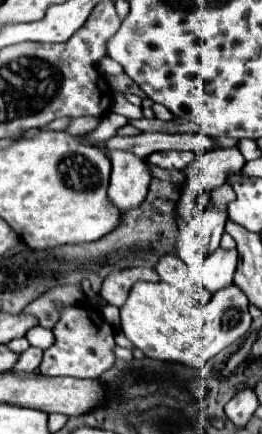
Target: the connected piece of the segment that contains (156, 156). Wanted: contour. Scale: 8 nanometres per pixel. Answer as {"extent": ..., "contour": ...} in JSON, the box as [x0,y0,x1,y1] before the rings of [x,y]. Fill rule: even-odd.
{"extent":[148,151,196,171],"contour":[[[158,151],[158,153],[152,153],[148,157],[150,163],[162,167],[162,169],[178,169],[182,171],[196,155],[192,151]]]}

